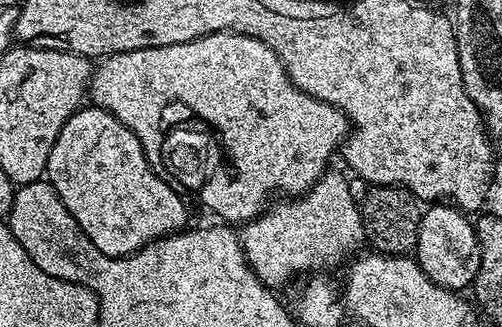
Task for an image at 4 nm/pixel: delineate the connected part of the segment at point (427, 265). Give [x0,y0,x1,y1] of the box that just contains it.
[413,205,481,293]

